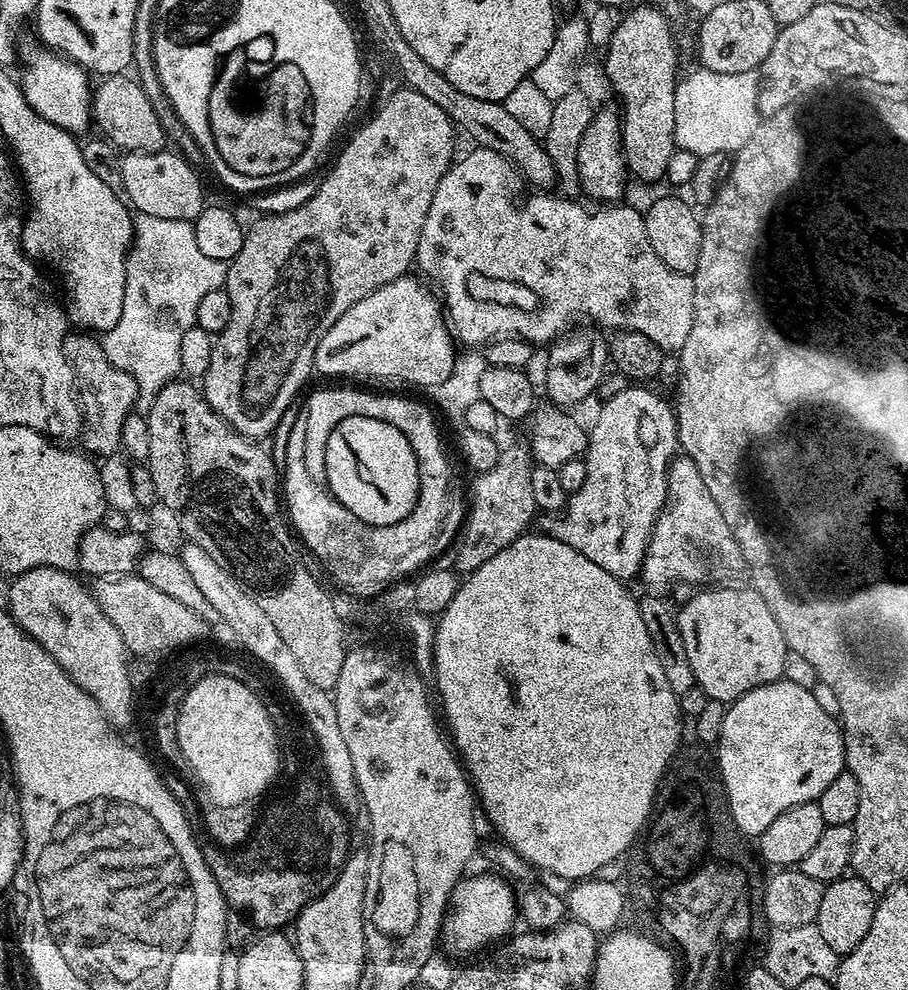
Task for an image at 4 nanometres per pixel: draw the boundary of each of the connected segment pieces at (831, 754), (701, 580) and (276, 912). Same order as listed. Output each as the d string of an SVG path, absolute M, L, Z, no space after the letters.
M783 678L776 680L773 684L758 686L727 705L722 730L720 731L720 752L724 756L724 765L720 768L720 778L723 791L726 793L728 812L732 815L737 830L748 838L751 838L751 836L752 838L759 838L762 830L766 830L766 826L770 826L770 822L774 822L774 818L778 818L778 814L782 814L782 810L790 810L790 806L819 801L822 790L826 790L826 786L830 786L830 782L834 782L834 778L838 778L838 774L845 771L846 768L844 762L844 734L839 719L826 713L821 706L818 706L812 689L794 686L794 682Z
M680 454L673 459L672 464L668 467L668 501L664 504L664 510L660 513L656 524L652 527L652 537L648 543L648 549L644 555L644 566L642 569L642 580L649 584L649 589L664 590L660 588L672 588L675 584L696 584L692 586L728 586L741 575L745 575L746 565L744 563L744 555L738 546L738 542L734 538L734 534L730 530L730 526L726 522L726 518L722 518L722 510L718 510L718 502L714 502L714 498L710 498L710 490L706 490L706 482L702 482L702 474L698 472L698 466L689 458L689 456Z
M300 792L288 808L276 807L276 812L265 812L250 839L239 850L221 848L215 842L200 844L200 852L204 856L206 866L218 882L218 890L224 892L224 902L229 909L245 912L260 930L284 930L295 921L300 911L308 904L313 904L318 897L340 877L344 863L348 861L348 824L344 821L345 813L334 803L324 800L324 792Z

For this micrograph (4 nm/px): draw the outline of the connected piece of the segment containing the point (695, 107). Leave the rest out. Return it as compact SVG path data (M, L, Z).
M701 67L695 71L676 85L674 138L677 148L690 150L699 157L723 157L724 152L739 152L762 123L756 101L760 93L760 76L756 72L718 74Z

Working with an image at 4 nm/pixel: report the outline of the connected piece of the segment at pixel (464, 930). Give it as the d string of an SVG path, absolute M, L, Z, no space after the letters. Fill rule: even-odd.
M465 875L453 890L442 927L442 944L449 948L449 953L476 952L487 944L495 945L513 931L511 928L516 922L518 924L517 893L512 893L513 885L503 875L495 875Z

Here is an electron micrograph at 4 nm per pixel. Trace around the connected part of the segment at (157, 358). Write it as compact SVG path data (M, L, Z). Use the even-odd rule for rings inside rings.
M137 215L134 220L132 246L128 250L126 262L126 294L122 318L108 332L103 333L102 343L106 358L126 370L134 378L136 391L141 397L151 398L181 375L178 350L186 330L197 327L196 315L202 298L212 291L224 288L224 279L228 276L228 264L223 260L206 258L201 237L191 223L186 220L154 218Z

